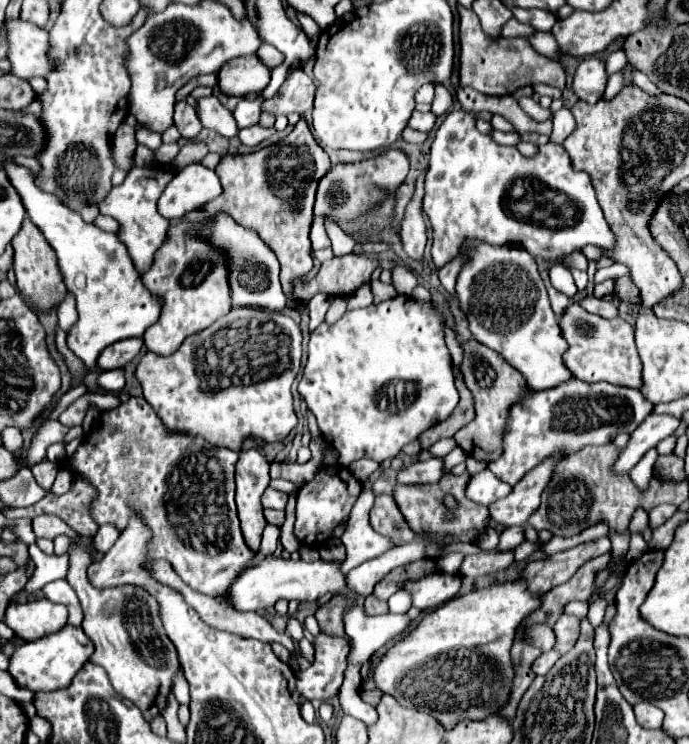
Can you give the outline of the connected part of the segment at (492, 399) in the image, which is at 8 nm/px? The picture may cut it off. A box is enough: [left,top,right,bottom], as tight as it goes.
[454,341,526,461]

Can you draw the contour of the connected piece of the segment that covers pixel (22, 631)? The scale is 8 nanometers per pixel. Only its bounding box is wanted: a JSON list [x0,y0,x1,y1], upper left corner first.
[4,599,68,641]

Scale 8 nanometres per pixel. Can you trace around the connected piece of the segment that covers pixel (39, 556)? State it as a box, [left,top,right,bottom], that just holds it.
[24,545,68,595]

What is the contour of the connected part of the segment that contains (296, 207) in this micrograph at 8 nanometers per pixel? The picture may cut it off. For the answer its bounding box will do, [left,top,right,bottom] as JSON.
[194,117,330,307]

